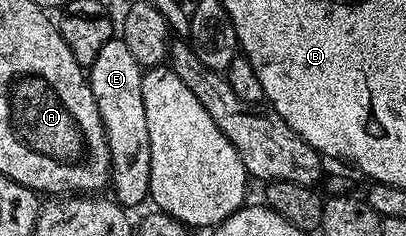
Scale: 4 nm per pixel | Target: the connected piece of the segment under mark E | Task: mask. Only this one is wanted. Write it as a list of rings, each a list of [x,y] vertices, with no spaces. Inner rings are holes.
[[[111,37],[96,53],[96,61],[88,69],[88,85],[94,94],[102,128],[106,131],[106,145],[110,155],[109,186],[126,207],[138,207],[147,202],[150,193],[150,142],[148,121],[144,117],[142,76],[144,68],[132,57],[132,49],[120,37]]]

